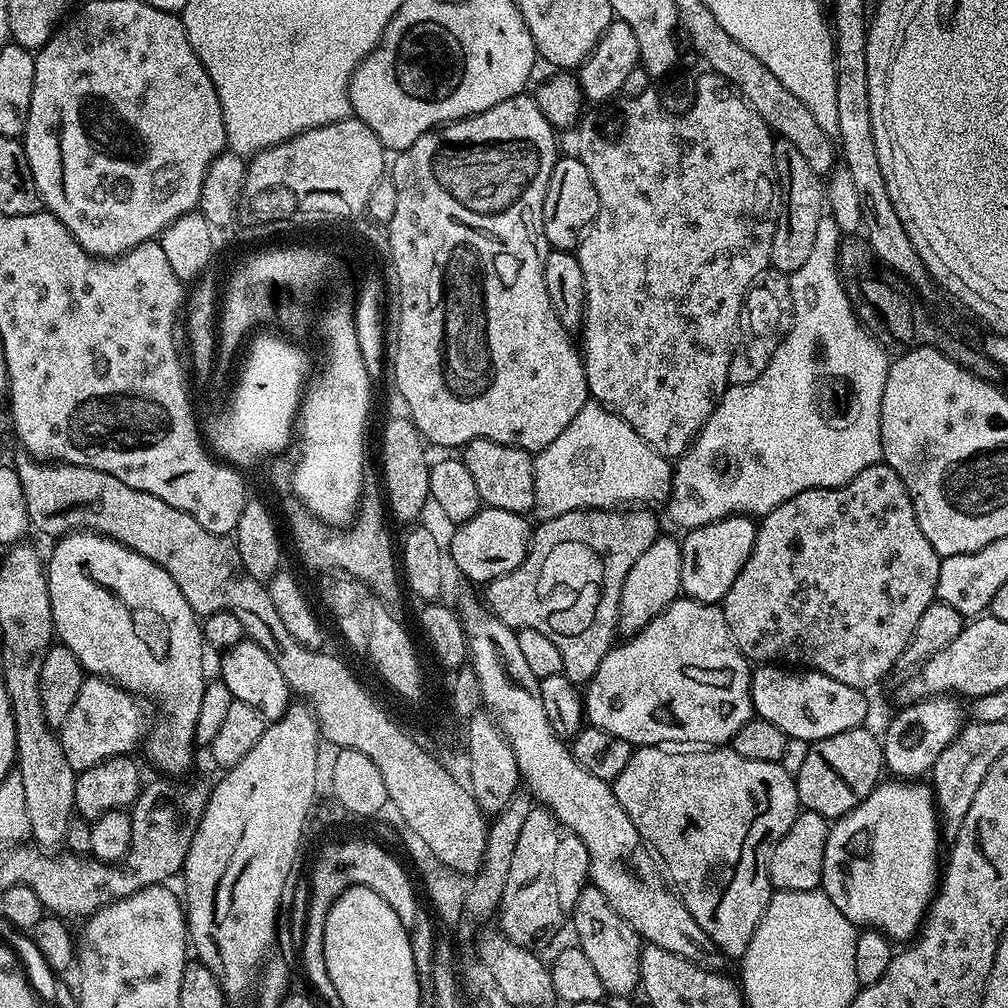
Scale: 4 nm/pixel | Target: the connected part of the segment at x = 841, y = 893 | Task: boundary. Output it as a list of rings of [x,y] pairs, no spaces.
[[[881,782],[876,785],[875,790],[868,795],[865,800],[861,800],[858,807],[853,812],[848,812],[844,816],[839,817],[829,827],[828,841],[826,842],[826,854],[824,855],[824,865],[822,866],[822,878],[820,879],[822,891],[834,902],[834,906],[838,906],[838,910],[842,910],[842,914],[849,920],[853,926],[863,926],[868,930],[875,930],[884,933],[889,940],[893,942],[908,942],[919,933],[928,912],[930,905],[934,899],[934,893],[938,888],[938,868],[936,872],[936,851],[942,845],[942,828],[938,823],[938,809],[934,799],[934,792],[931,787],[925,786],[920,782],[892,782],[896,784],[887,784]]]

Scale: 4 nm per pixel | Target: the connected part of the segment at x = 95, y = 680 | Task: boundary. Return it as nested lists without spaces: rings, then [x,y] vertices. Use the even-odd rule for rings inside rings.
[[[89,675],[85,678],[78,690],[78,698],[74,698],[74,706],[70,706],[70,714],[66,714],[58,728],[62,750],[75,773],[84,772],[112,756],[131,753],[131,748],[141,743],[146,732],[146,720],[144,724],[144,716],[136,704],[139,704],[137,697],[119,684],[103,676]]]

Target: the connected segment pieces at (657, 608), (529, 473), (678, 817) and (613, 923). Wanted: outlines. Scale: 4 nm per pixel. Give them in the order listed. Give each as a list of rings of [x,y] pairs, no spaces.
[[[661,535],[630,566],[630,574],[626,574],[626,582],[622,586],[620,595],[620,622],[619,631],[624,634],[635,634],[640,629],[645,628],[648,623],[660,615],[665,608],[672,605],[673,600],[681,595],[680,571],[682,570],[682,554],[680,553],[682,544],[679,539],[671,540],[670,537]]]
[[[472,440],[463,445],[462,459],[470,474],[474,474],[474,484],[478,486],[478,494],[487,507],[521,514],[535,509],[534,460],[524,449],[493,440]]]
[[[640,746],[633,751],[626,770],[622,770],[622,774],[618,774],[618,778],[614,781],[614,791],[622,810],[626,810],[630,822],[634,822],[634,826],[644,843],[658,857],[671,887],[686,906],[686,910],[690,910],[694,922],[698,922],[698,926],[704,931],[705,937],[711,943],[713,940],[717,944],[713,945],[725,957],[743,957],[753,934],[756,933],[757,926],[760,925],[760,920],[764,916],[768,904],[772,901],[774,889],[768,873],[772,849],[788,833],[790,826],[796,821],[800,808],[800,799],[796,793],[796,781],[793,773],[787,772],[783,768],[784,766],[780,762],[771,764],[770,762],[754,762],[750,758],[742,758],[742,754],[732,751],[731,747],[728,746],[712,746],[707,750],[669,750],[664,746]]]
[[[585,886],[580,899],[573,909],[570,924],[576,927],[578,947],[590,958],[598,978],[602,978],[605,993],[624,996],[627,992],[637,991],[640,982],[640,954],[642,937],[615,910],[608,900],[594,886]]]

